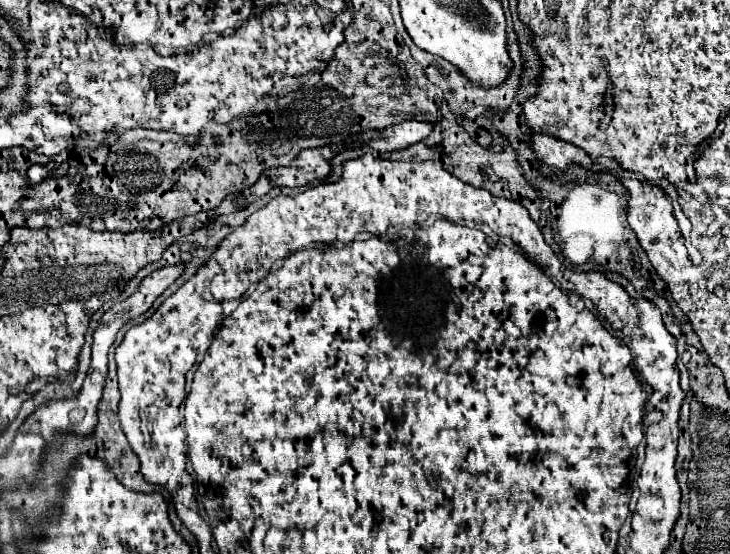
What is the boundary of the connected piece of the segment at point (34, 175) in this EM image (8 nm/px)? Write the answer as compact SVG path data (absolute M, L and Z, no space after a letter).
M31 165L29 169L27 169L27 179L29 179L29 185L39 185L43 179L47 179L47 177L53 177L53 171L51 171L51 167L47 167L45 169L45 165Z

